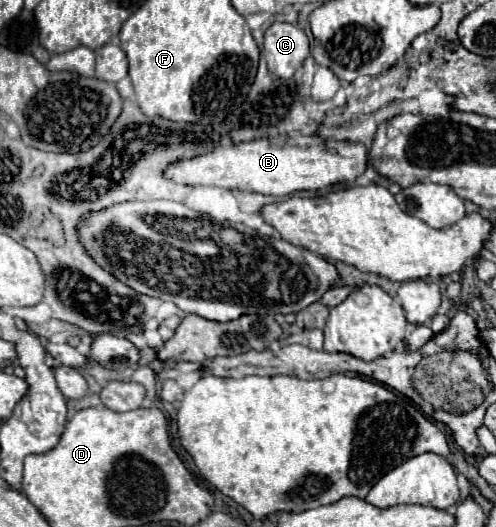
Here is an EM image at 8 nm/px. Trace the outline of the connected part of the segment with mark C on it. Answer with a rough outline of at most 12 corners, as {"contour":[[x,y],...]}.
{"contour":[[275,21],[265,31],[269,71],[289,79],[309,55],[297,25]]}

